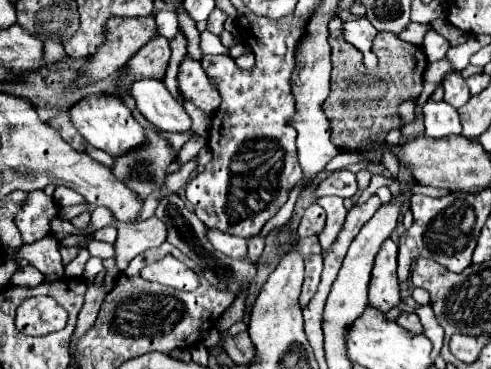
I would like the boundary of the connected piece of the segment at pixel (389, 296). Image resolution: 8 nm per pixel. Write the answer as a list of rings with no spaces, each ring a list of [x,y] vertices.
[[[392,238],[384,240],[374,262],[374,270],[372,270],[368,302],[372,308],[376,308],[382,314],[388,314],[392,308],[400,304],[396,256],[398,256],[396,242]]]

